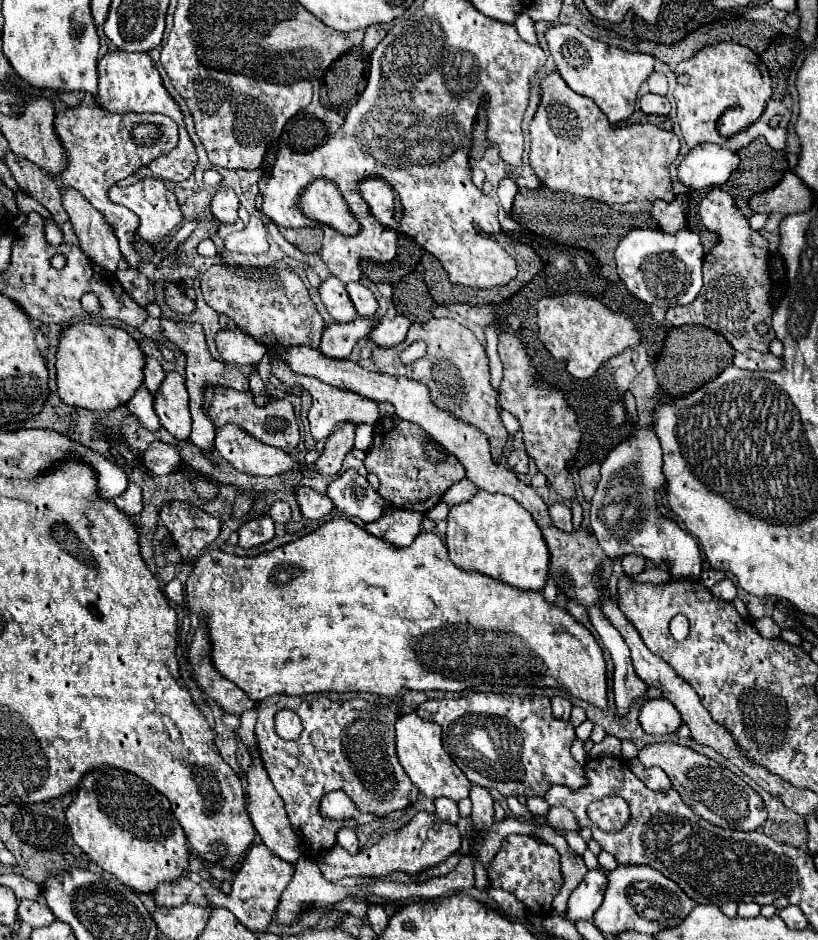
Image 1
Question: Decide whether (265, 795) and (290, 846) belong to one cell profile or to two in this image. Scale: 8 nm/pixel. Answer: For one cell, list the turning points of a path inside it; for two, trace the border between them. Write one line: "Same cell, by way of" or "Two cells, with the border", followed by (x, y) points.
Same cell, by way of (265, 827), (281, 839)

